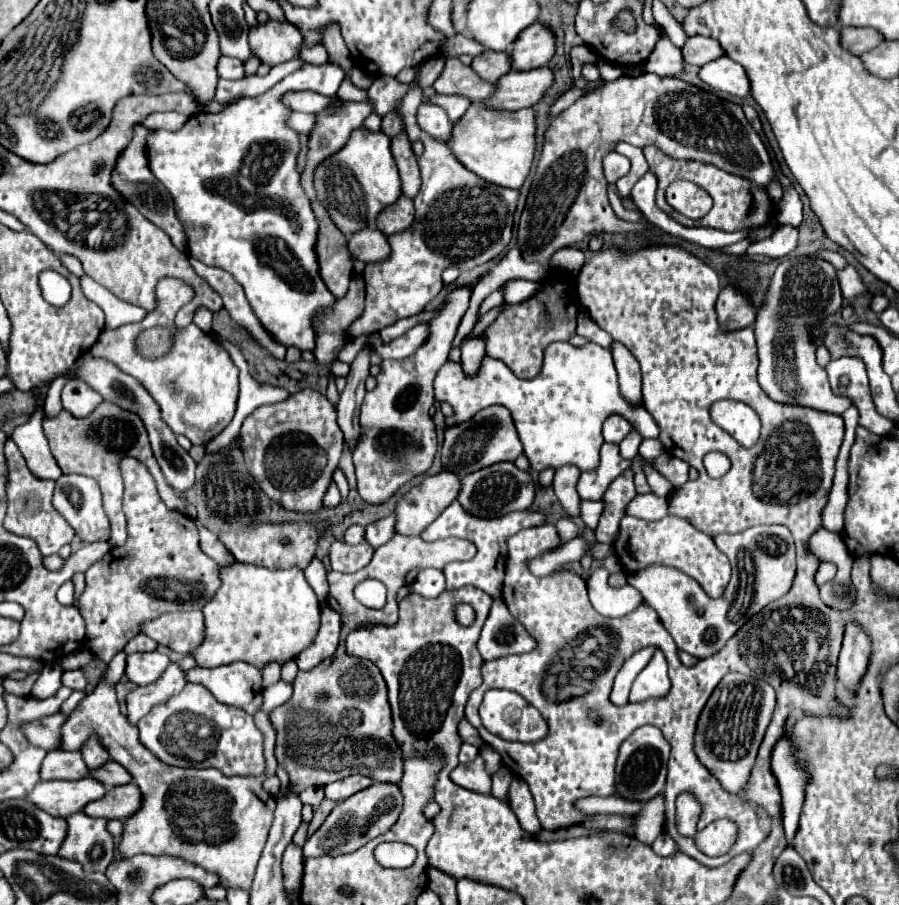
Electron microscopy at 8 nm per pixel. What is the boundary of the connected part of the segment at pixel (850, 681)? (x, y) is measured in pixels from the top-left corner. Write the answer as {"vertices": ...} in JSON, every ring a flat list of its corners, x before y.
{"vertices":[[847,623,839,665,837,665,837,675,851,695,857,693,859,681,863,679,863,673,869,667,869,659,871,659,869,635,859,623]]}

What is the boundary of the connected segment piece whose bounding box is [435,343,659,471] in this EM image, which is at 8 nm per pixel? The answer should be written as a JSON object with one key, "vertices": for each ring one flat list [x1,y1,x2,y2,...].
{"vertices":[[571,343,549,345,545,349,543,371,539,373,539,377,535,377,531,381,515,377,503,361,491,359,491,357,483,359,481,371,473,379,463,375,461,363,447,361,435,377,435,399,449,403,455,411,453,417,447,417,447,425,457,425,457,423,469,421,477,411,481,411,483,407,489,407,489,405,507,407,511,411,513,421,515,421,515,427,517,427,519,439,523,443,525,455,529,457,531,469,535,469,535,471,543,471,549,465,559,469,559,467,569,465,569,463,577,465,581,471,595,469,599,465,599,447,603,445,601,427,611,413,623,413,623,417,627,421,631,421,631,425,639,431,641,437,657,437,659,435,659,425,647,413,647,409,643,409,643,405,631,405,623,399,623,395,619,391,619,383,617,383,613,357,607,349,603,349,595,343,587,343,585,347,573,347]]}

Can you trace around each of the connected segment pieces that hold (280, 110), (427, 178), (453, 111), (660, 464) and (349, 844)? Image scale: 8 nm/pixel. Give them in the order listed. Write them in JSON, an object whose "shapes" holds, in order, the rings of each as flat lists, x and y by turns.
{"shapes":[[[303,65,267,93,241,99,221,113,197,113,179,131,151,131,147,139,147,155,153,175,169,189,175,199,177,215,187,223,191,237,189,255,205,265,229,271,245,289,247,301,263,329,281,345,313,351,315,317,329,309,337,299,331,295,319,275,315,241,319,223,311,203,301,187,301,171,297,171,297,155,301,151,299,133,287,125,291,109,283,103,287,91,315,91,335,95,345,73,339,65]],[[411,89,407,93,407,97,401,101,397,113,401,115,405,129,407,129,407,137,411,141,421,141,425,145,423,157,421,157,421,191,419,195,413,199,415,201,415,223,413,223,413,231,407,229,403,233,395,233,389,237,389,245,391,245,391,255,387,261,381,263,371,263,365,267,363,279,365,279,365,289,367,289,367,299,365,299,365,311,363,315,349,327,347,335,349,337,357,337,361,333,379,333,383,327,393,325,399,319,405,317,413,317,417,313,421,313,425,309,425,305,441,291,441,273,451,267,455,263,457,269,469,271,477,265,483,265,491,259,495,259,497,255,501,255,505,251,505,247,511,241,511,227,513,227,513,213,517,207,517,199,519,199,519,191,515,189,507,189,507,187,499,187,499,185,491,185,487,181,483,181,479,175,471,173,469,169,465,169,463,165,459,165,459,161,455,161,455,155,451,155,449,145,443,141,435,141,433,137,427,137,427,133,423,133,415,121,415,113,421,105,421,89]],[[435,95,431,101,433,101,435,105,441,105,441,107,447,111,449,121,451,121,453,125,463,117,463,113,467,111,467,107,471,105,471,101,465,99,465,97,447,97,447,95]],[[663,453,652,462,653,467,666,477,674,487,680,487,689,479,689,463,671,455]],[[373,783,371,787,337,803,337,807,325,819,325,823,307,839,307,843,303,847,303,855,305,857,321,857,321,855,337,857,343,853,351,853,351,851,363,847,369,839,375,839,375,837,387,833,391,829,391,825,395,825,401,809,403,809,403,793,401,793,399,785]]]}

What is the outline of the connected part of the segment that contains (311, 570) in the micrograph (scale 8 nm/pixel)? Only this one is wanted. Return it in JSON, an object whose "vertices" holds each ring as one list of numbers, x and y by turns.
{"vertices":[[313,559,313,561,309,563,309,567,305,569,305,579,309,581,309,585,313,587,313,591,317,593,319,601,325,601,327,591,329,591,329,585,327,585,325,565,323,565,319,559]]}

